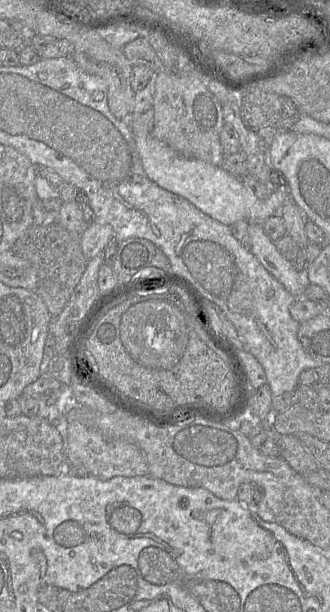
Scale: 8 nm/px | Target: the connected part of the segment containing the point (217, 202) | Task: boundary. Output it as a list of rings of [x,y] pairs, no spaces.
[[[153,86],[135,93],[135,107],[129,124],[135,137],[136,146],[146,176],[162,189],[180,196],[200,211],[222,224],[231,226],[239,220],[250,224],[263,224],[278,208],[290,198],[290,187],[277,186],[268,198],[259,199],[249,187],[222,166],[214,166],[202,160],[185,158],[164,142],[155,139],[142,123],[142,113],[153,107]]]

